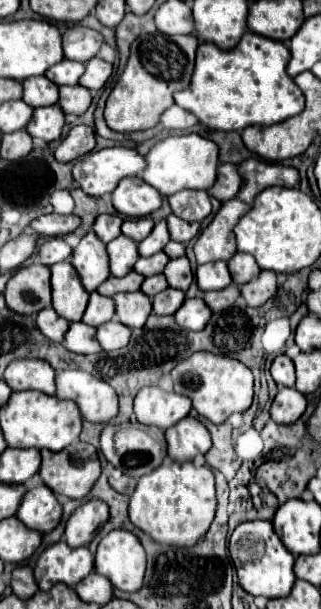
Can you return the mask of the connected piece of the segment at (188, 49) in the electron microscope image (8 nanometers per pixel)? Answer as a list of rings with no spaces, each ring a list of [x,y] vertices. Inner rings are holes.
[[[142,34],[134,40],[126,70],[114,90],[108,96],[104,118],[116,132],[138,132],[154,128],[160,122],[160,114],[174,104],[172,94],[184,90],[190,84],[194,72],[198,40],[194,36],[166,36],[166,34]]]

